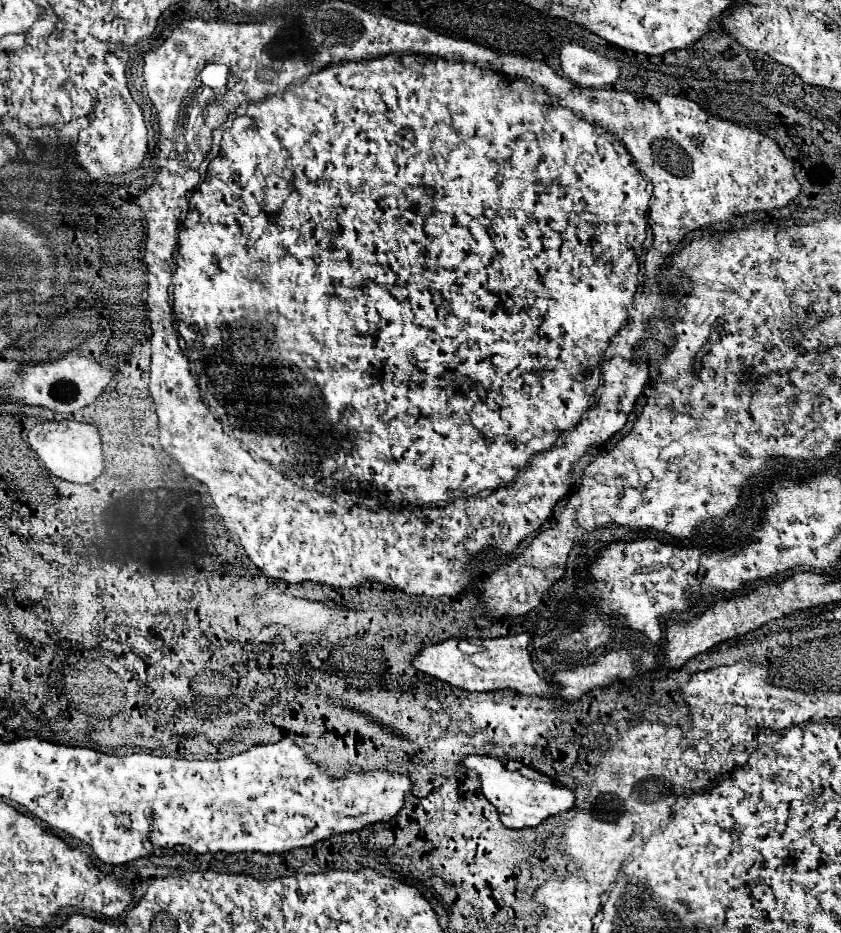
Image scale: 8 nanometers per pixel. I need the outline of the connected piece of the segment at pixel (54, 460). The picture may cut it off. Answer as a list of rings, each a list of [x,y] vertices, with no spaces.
[[[51,420],[51,422],[39,422],[29,432],[29,444],[45,464],[45,468],[63,480],[77,482],[77,484],[89,484],[95,478],[99,478],[105,470],[105,456],[101,448],[101,434],[95,426],[75,420]]]

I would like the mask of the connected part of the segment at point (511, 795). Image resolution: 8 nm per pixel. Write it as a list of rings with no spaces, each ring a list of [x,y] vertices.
[[[469,756],[463,760],[463,766],[473,768],[481,776],[485,798],[497,808],[501,822],[509,828],[533,828],[549,816],[567,812],[575,806],[575,796],[569,788],[557,784],[551,778],[533,780],[521,772],[523,766],[517,762],[491,760],[489,756]]]

